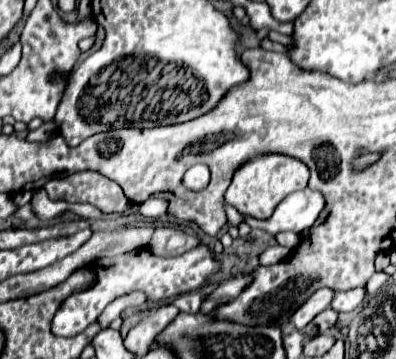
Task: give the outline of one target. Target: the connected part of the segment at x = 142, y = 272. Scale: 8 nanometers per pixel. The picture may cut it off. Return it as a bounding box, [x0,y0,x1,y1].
[53,246,221,336]

